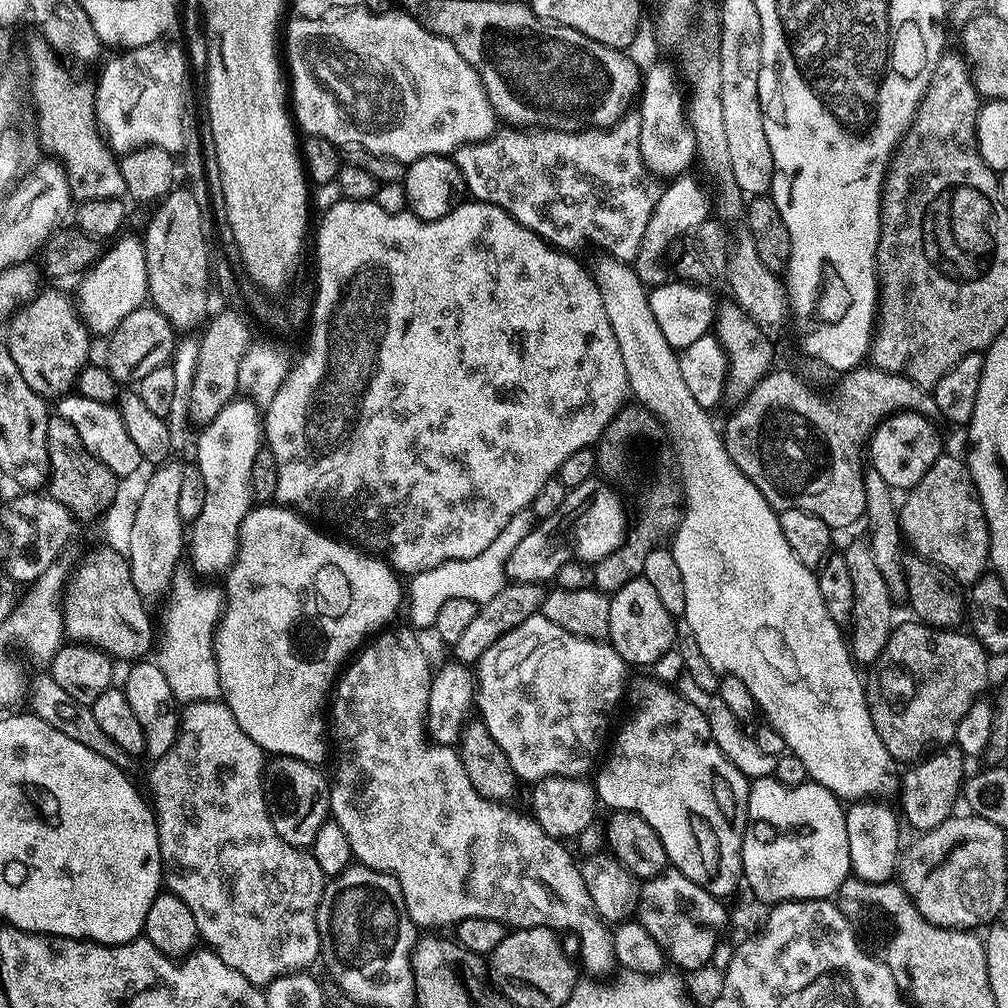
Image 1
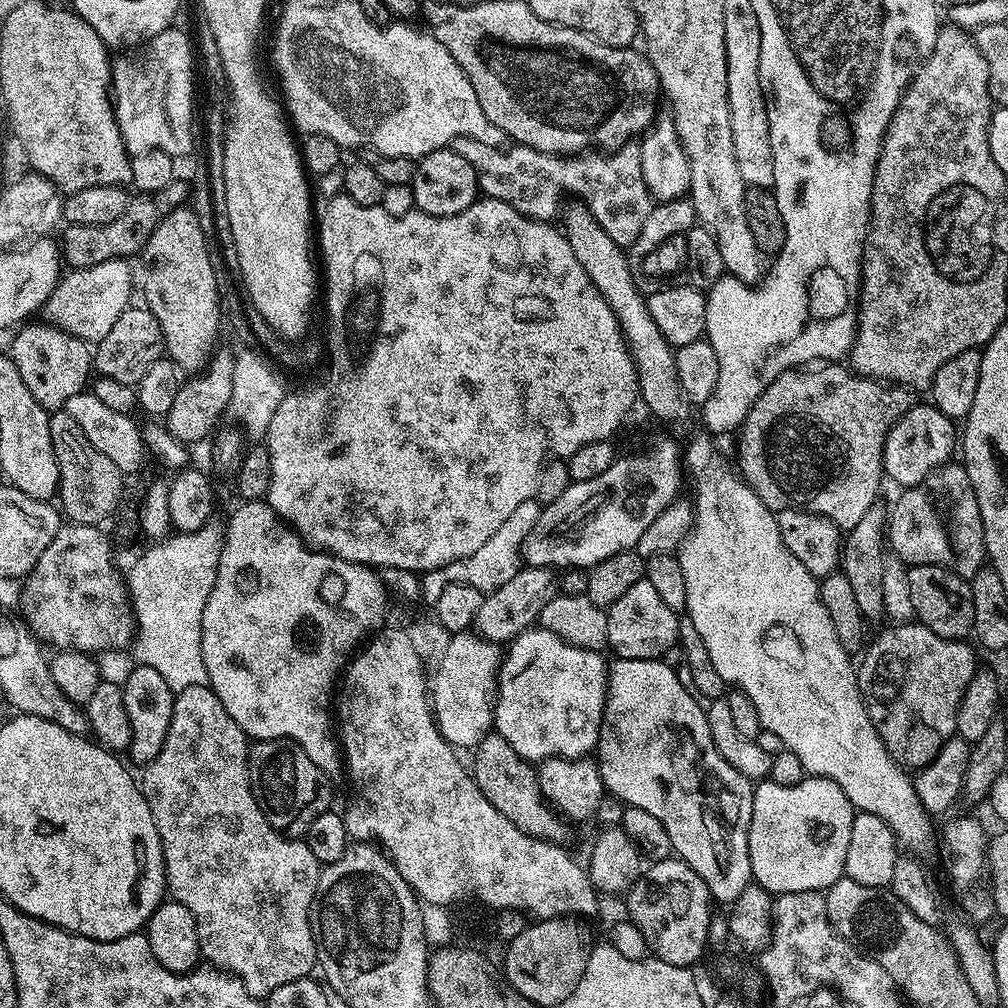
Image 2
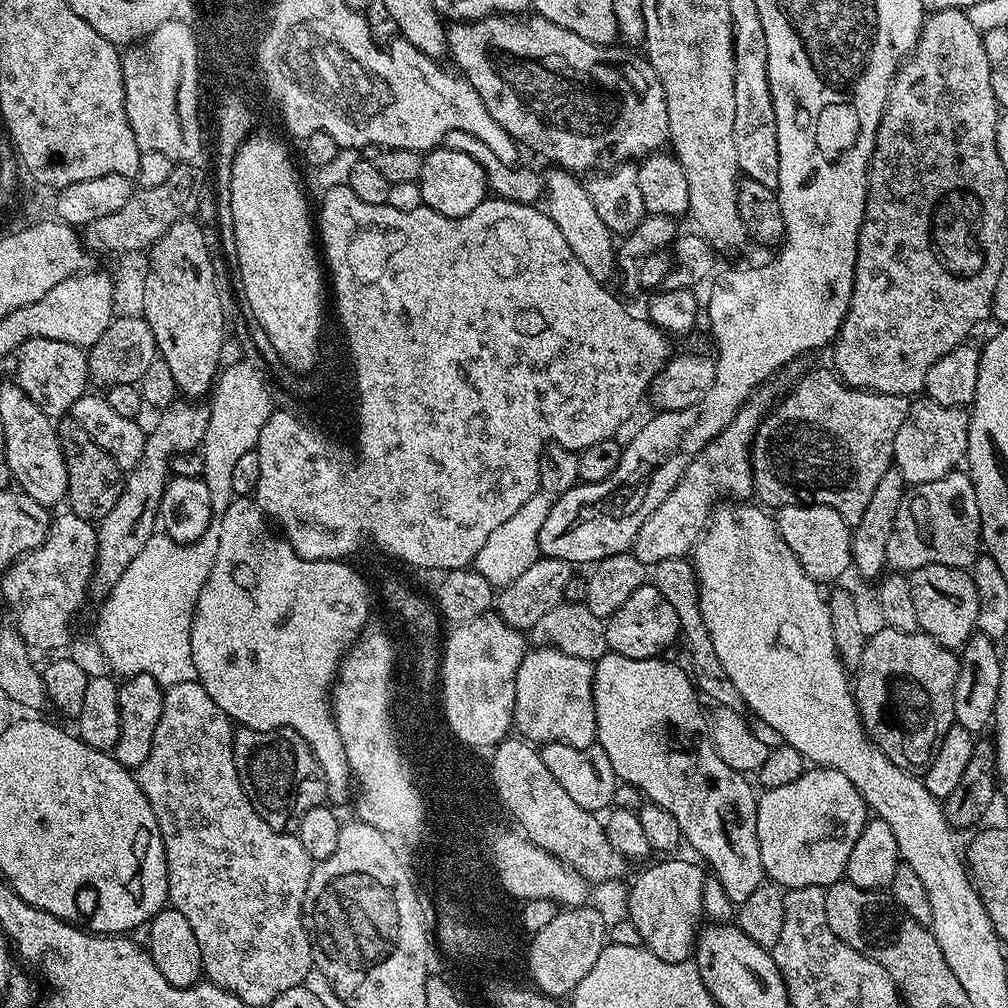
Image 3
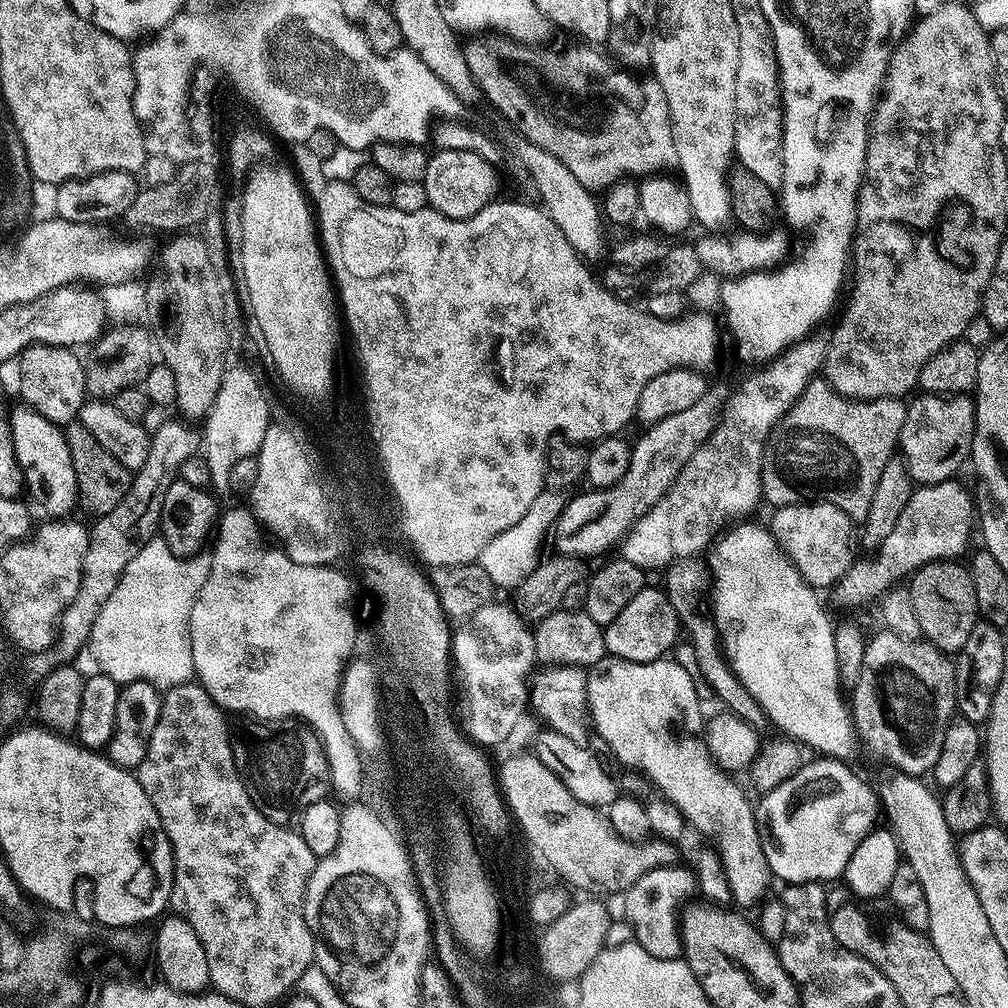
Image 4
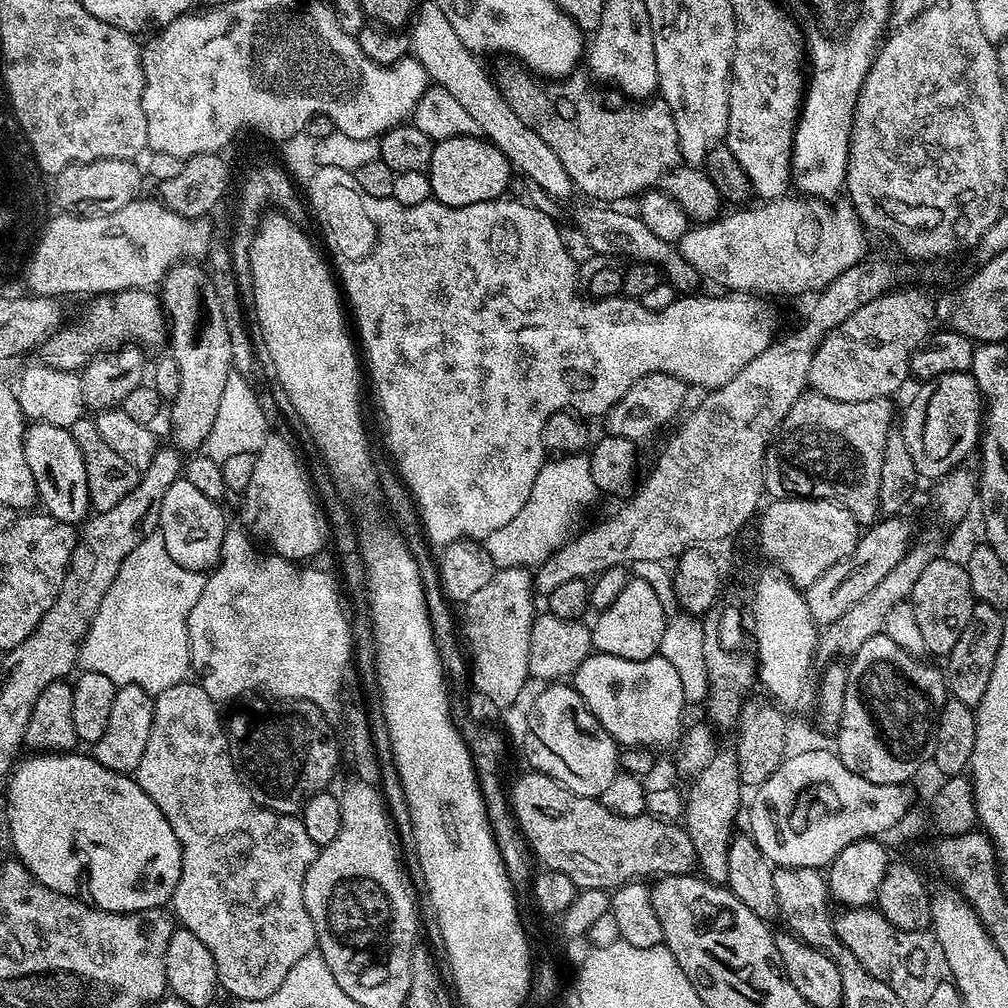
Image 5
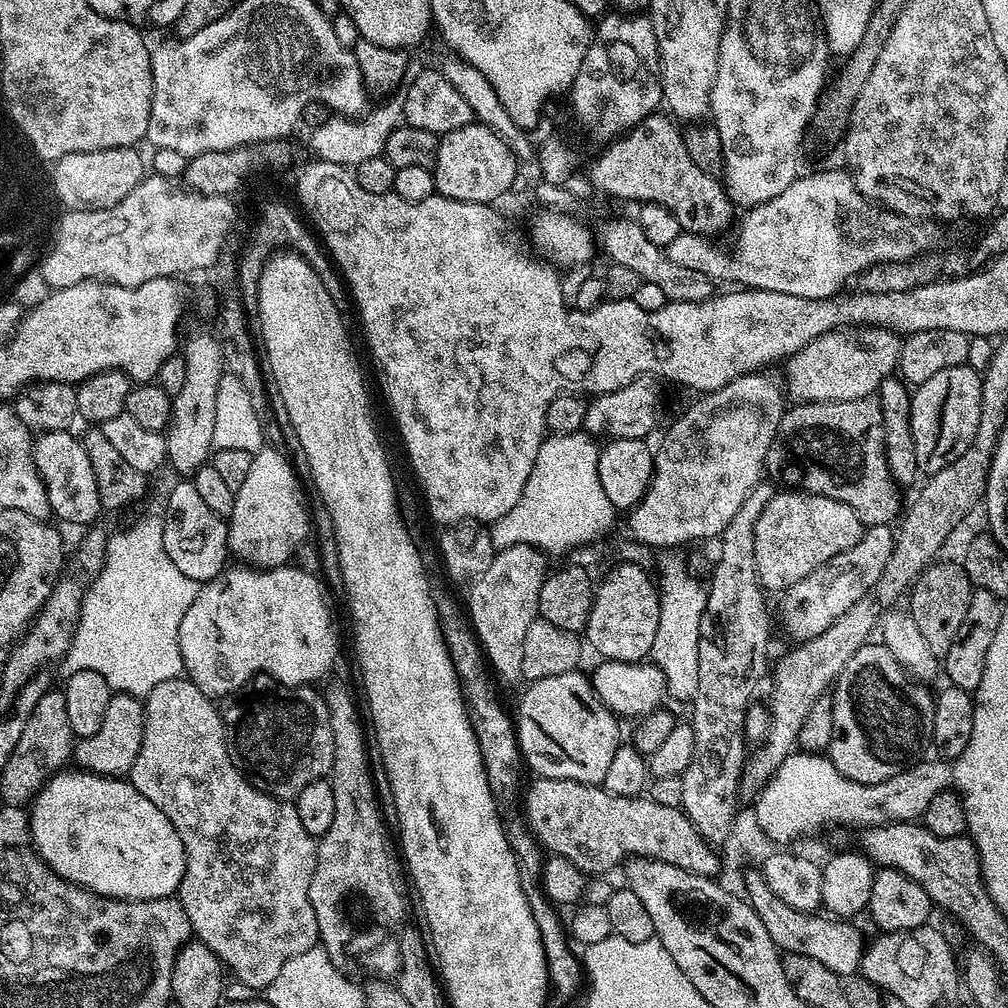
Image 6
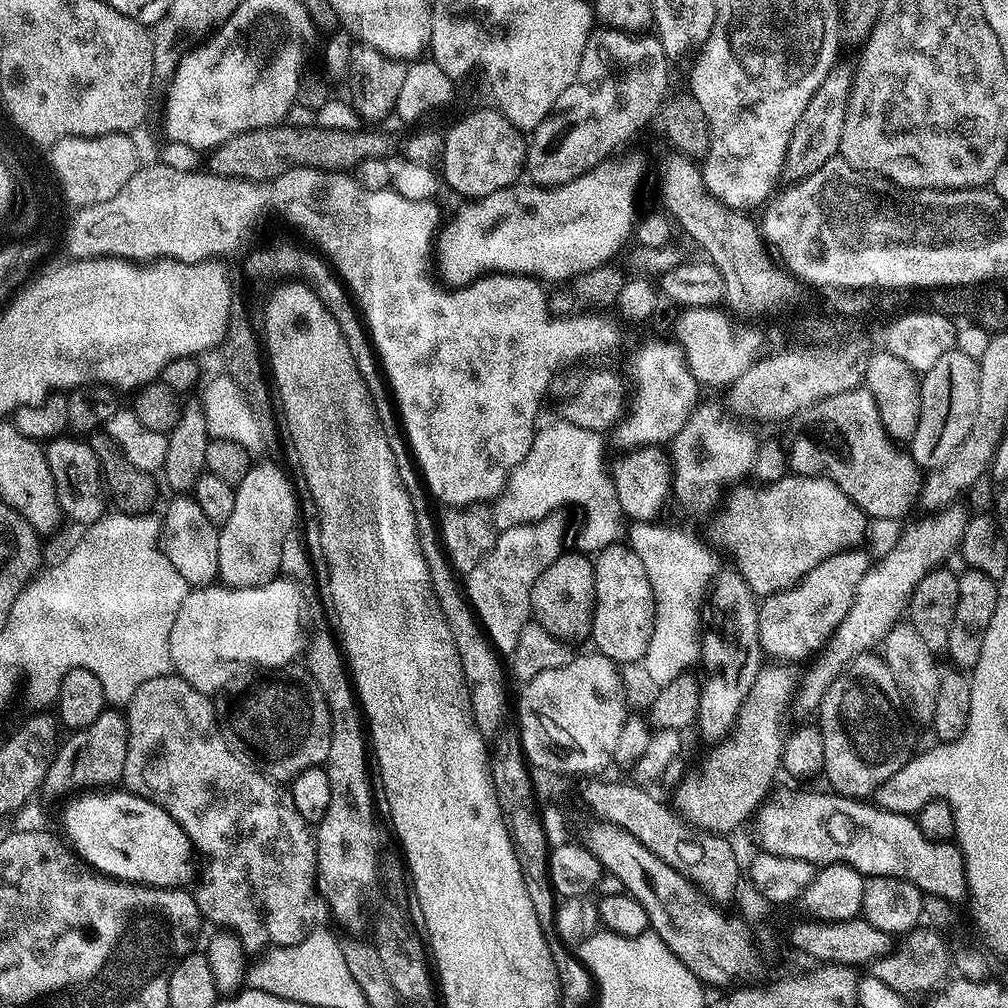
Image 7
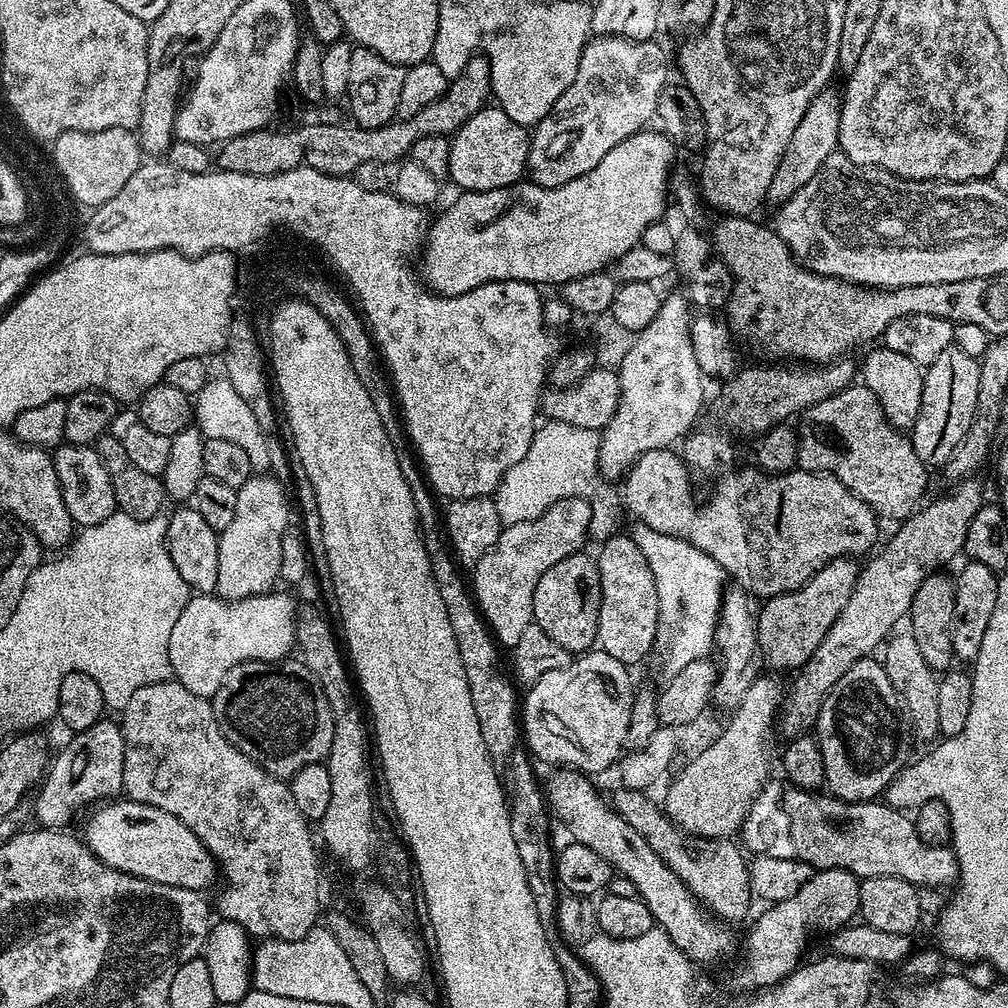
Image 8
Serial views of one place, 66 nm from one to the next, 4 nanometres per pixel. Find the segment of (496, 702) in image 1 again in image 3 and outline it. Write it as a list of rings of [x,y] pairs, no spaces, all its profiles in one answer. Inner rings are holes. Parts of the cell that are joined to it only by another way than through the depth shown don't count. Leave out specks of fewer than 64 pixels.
[[[539,646],[525,651],[516,675],[514,698],[515,727],[529,741],[569,744],[571,748],[588,750],[597,743],[596,711],[592,693],[593,661],[570,658],[556,648]]]

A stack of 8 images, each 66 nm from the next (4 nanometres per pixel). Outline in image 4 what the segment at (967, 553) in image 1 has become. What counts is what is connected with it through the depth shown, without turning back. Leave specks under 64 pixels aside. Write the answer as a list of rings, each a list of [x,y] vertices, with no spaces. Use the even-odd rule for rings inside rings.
[[[953,478],[943,480],[937,484],[925,484],[917,487],[913,491],[910,502],[906,502],[906,510],[902,510],[902,515],[898,517],[898,523],[886,538],[875,545],[873,554],[869,560],[853,559],[850,565],[839,580],[831,589],[830,595],[837,600],[844,608],[856,608],[859,604],[868,604],[879,601],[885,592],[893,586],[899,585],[903,578],[911,577],[913,572],[918,571],[923,564],[929,564],[935,560],[956,560],[964,551],[967,553],[968,539],[974,536],[974,496],[959,484],[959,479]]]

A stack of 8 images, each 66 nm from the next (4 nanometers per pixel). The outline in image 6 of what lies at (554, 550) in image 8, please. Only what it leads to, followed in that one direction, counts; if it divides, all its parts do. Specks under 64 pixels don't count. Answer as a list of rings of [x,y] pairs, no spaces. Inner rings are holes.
[[[519,544],[499,549],[493,555],[490,566],[471,585],[468,592],[466,616],[470,627],[484,649],[491,671],[497,677],[517,679],[522,670],[522,641],[526,638],[526,626],[538,619],[540,591],[549,571],[545,553],[529,544]]]

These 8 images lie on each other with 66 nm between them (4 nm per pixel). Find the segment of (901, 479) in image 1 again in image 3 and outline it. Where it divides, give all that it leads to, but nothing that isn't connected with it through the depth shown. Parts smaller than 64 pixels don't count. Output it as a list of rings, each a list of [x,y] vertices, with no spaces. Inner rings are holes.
[[[916,398],[909,403],[906,422],[898,426],[898,434],[894,438],[892,455],[894,466],[902,474],[905,485],[919,486],[926,482],[934,482],[961,467],[962,461],[968,455],[968,418],[969,413],[955,404],[940,404],[937,400],[927,398]]]

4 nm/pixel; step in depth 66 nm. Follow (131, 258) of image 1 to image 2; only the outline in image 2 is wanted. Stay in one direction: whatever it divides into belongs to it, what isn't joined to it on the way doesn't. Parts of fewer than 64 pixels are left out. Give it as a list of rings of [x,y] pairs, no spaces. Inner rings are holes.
[[[124,258],[107,260],[98,262],[98,266],[93,268],[73,268],[61,275],[46,305],[47,319],[89,346],[99,344],[106,334],[110,334],[114,322],[118,322],[118,314],[130,306],[131,300],[128,299],[132,296],[132,272],[128,264],[129,261]]]

